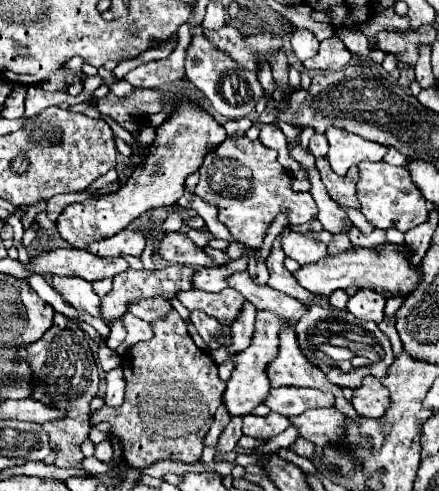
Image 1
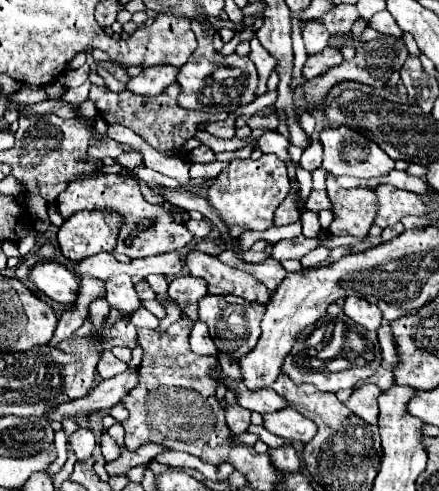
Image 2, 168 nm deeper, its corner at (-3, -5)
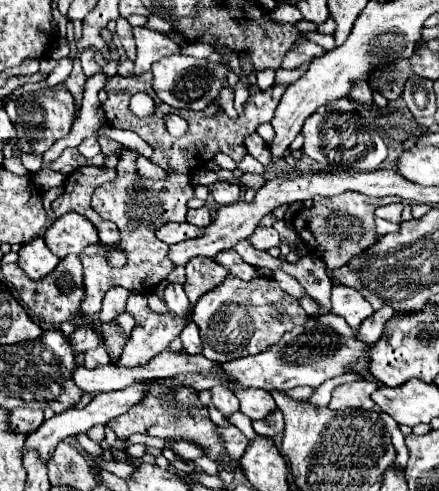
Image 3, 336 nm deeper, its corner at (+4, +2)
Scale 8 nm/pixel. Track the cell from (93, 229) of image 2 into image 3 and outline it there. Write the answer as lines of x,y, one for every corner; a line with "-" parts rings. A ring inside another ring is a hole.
70,212
60,216
44,234
46,246
58,256
64,258
68,254
80,254
86,246
98,242
96,226
84,216

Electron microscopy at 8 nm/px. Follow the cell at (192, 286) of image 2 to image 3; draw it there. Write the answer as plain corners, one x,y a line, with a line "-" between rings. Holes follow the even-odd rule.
168,284
164,288
164,302
174,316
190,316
190,300
182,284

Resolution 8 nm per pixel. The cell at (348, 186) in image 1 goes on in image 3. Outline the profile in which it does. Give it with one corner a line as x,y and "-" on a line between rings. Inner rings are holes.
342,192
340,196
314,196
314,206
308,210
300,210
292,224
298,232
300,240
326,262
328,272
334,268
344,266
352,256
364,252
370,248
378,234
374,230
374,210
384,204
396,202
396,196
384,196
384,198
370,198
360,192

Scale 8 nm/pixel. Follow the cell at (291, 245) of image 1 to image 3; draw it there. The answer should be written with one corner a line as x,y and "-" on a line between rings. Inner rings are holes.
256,228
256,232
248,240
258,250
268,250
272,246
280,246
280,236
274,228

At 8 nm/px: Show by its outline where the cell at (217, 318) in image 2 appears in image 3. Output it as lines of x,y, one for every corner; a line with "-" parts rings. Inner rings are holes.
228,276
220,286
206,292
192,310
192,322
200,328
204,356
224,364
240,356
252,356
268,346
276,344
284,332
298,324
304,324
308,314
302,310
296,298
286,294
274,278
260,276
244,282
236,276

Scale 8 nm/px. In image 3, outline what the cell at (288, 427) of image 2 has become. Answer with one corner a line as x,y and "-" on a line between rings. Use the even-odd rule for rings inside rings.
246,388
246,390
238,390
236,396
240,400
240,412
244,412
250,420
264,420
278,410
270,392

